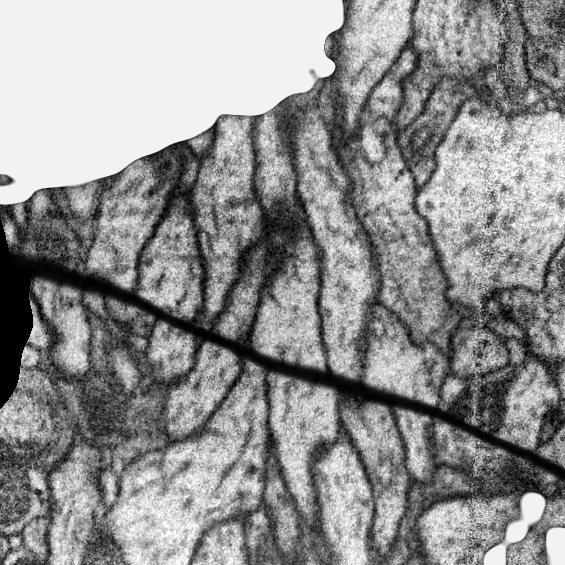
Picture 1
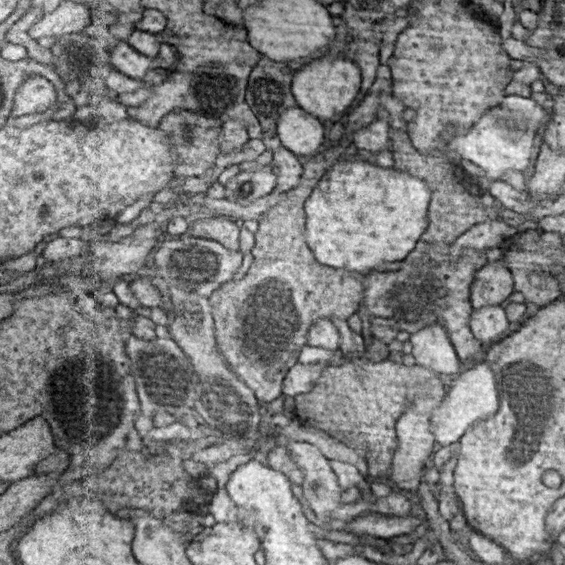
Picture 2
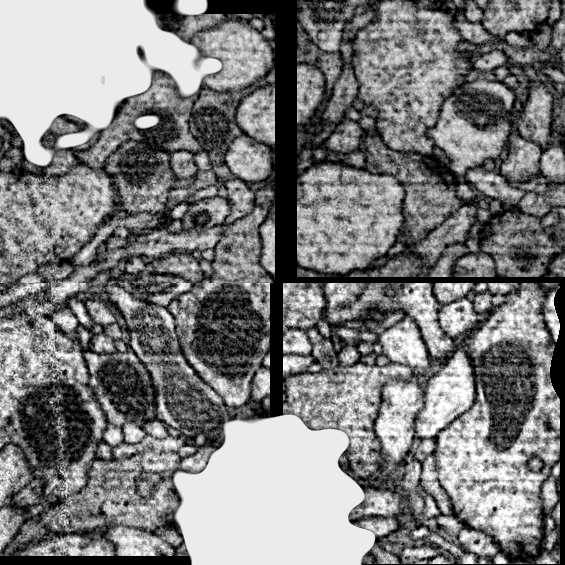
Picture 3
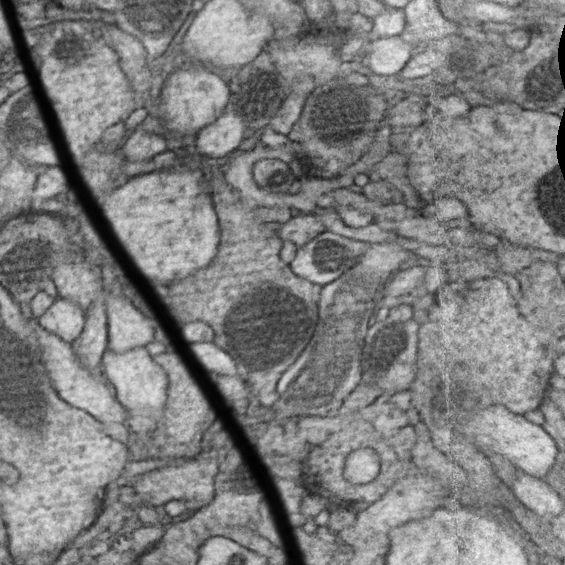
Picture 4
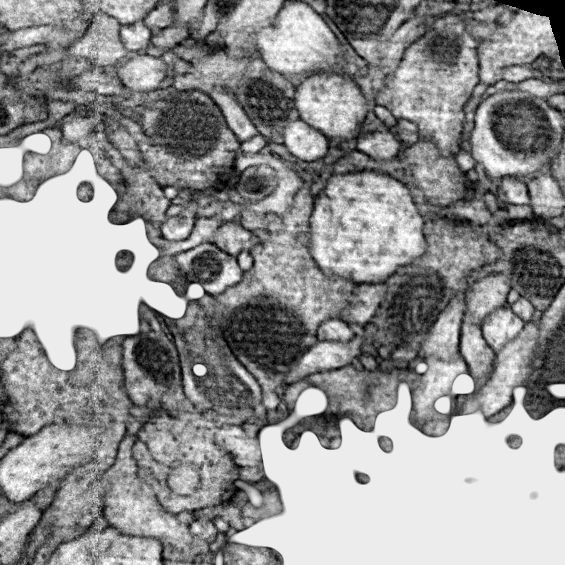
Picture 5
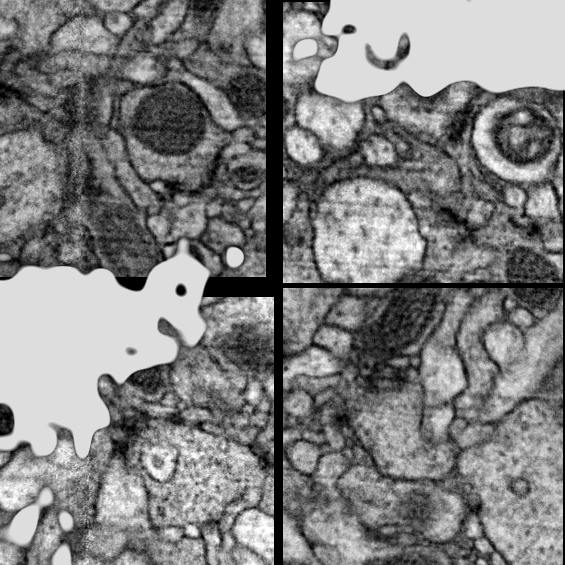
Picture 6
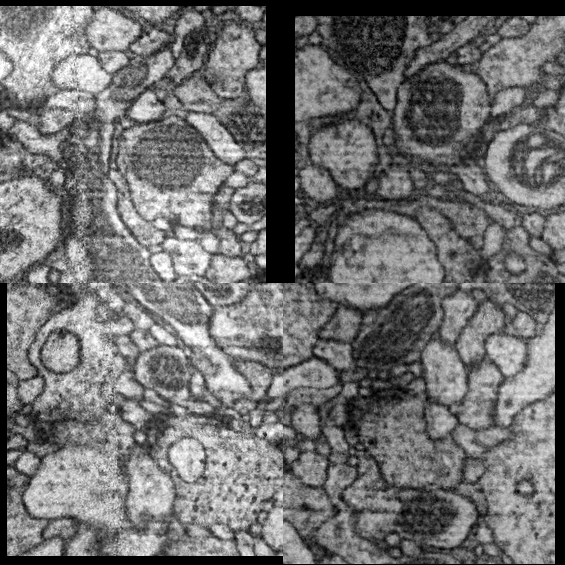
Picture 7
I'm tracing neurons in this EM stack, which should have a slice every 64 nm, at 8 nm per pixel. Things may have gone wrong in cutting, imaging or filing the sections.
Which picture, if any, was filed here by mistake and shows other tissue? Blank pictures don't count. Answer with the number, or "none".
1

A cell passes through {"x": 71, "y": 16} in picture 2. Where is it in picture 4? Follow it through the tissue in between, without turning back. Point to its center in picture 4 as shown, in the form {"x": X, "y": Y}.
{"x": 483, "y": 11}

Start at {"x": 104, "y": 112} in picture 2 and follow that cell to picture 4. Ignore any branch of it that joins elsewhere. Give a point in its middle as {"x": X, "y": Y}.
{"x": 405, "y": 116}

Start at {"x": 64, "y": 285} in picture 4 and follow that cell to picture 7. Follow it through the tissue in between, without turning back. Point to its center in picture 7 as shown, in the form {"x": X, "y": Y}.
{"x": 490, "y": 319}

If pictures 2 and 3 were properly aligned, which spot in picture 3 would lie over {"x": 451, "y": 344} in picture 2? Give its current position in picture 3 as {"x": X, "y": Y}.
{"x": 420, "y": 339}

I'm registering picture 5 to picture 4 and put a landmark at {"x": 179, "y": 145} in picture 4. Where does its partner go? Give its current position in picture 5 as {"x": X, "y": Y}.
{"x": 343, "y": 145}

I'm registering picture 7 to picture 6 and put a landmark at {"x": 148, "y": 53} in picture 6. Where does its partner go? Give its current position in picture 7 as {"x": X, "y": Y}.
{"x": 144, "y": 91}

